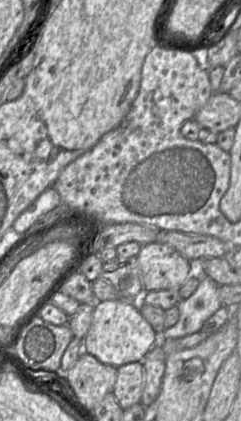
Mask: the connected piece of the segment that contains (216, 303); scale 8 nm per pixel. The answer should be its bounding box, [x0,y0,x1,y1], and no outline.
[160,276,221,339]

